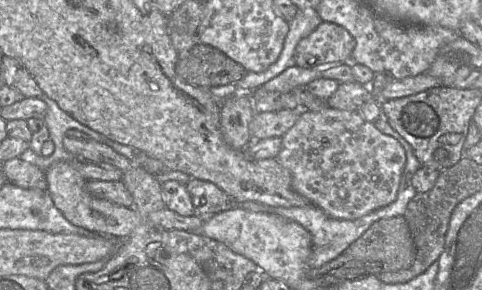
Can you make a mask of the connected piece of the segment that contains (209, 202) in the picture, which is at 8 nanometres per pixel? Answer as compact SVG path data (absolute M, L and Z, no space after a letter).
M191 178L186 183L186 189L195 207L195 214L203 218L236 205L234 198L209 181Z

